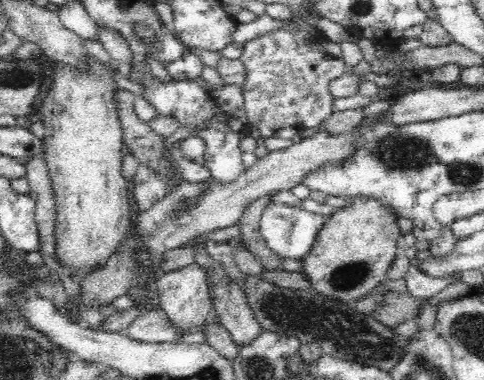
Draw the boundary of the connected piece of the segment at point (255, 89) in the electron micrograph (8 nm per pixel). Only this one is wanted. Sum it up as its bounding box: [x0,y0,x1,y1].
[239,29,346,139]

